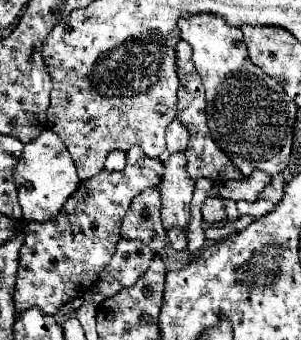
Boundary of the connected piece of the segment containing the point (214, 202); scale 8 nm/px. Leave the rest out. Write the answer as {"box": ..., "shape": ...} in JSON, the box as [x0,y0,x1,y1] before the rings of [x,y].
{"box":[202,197,228,223],"shape":[[[210,197],[202,203],[202,219],[206,223],[222,223],[228,219],[222,197]]]}

